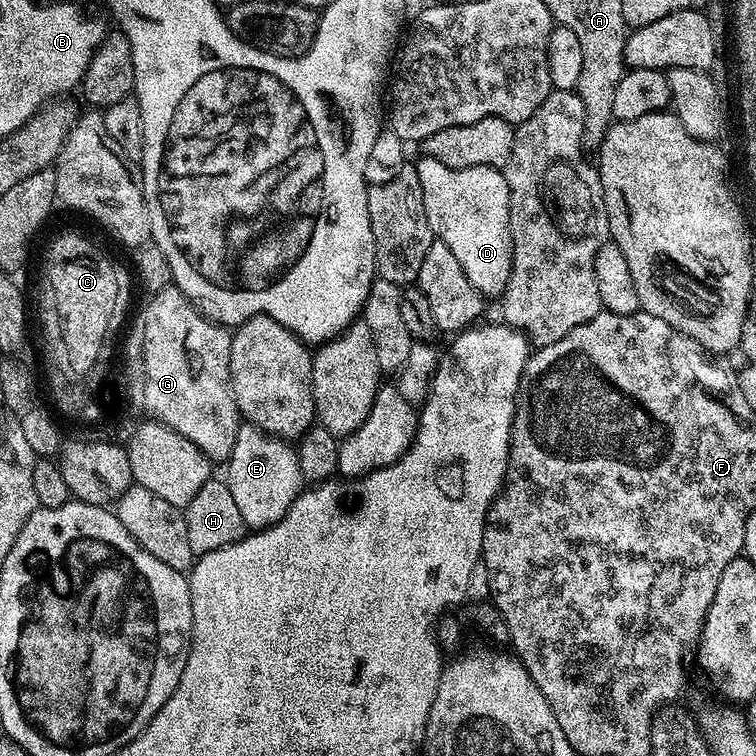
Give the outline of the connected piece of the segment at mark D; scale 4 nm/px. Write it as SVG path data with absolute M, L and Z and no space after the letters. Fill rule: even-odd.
M421 155L415 161L418 182L422 182L422 206L426 206L426 218L430 222L433 237L450 246L462 274L470 278L470 286L485 298L503 297L506 284L510 282L512 265L512 231L510 230L510 190L506 186L503 171L490 166L451 168L442 166L438 158Z

